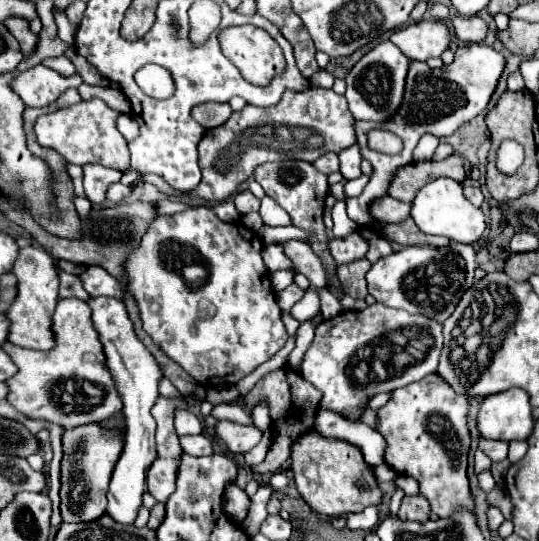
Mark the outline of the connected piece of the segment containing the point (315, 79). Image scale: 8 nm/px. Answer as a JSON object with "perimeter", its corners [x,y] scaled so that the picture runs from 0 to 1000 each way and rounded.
{"perimeter":[[[596,128],[596,131],[588,131],[573,150],[577,150],[581,161],[603,161],[603,165],[614,165],[622,146],[614,142],[614,135],[607,135],[603,128]]]}

